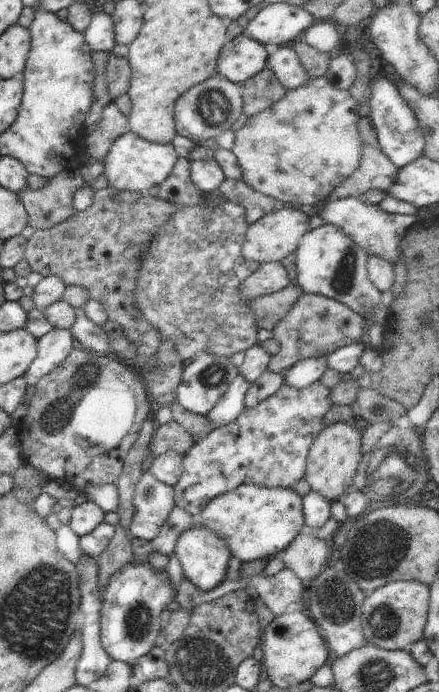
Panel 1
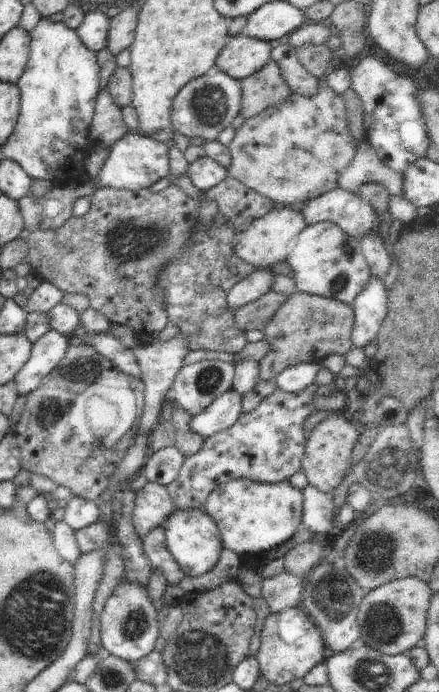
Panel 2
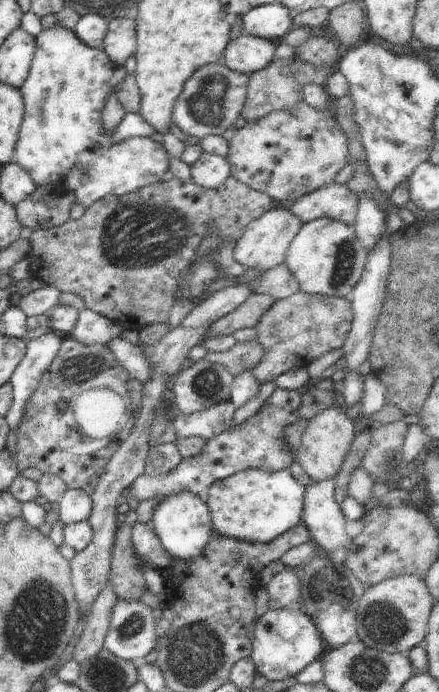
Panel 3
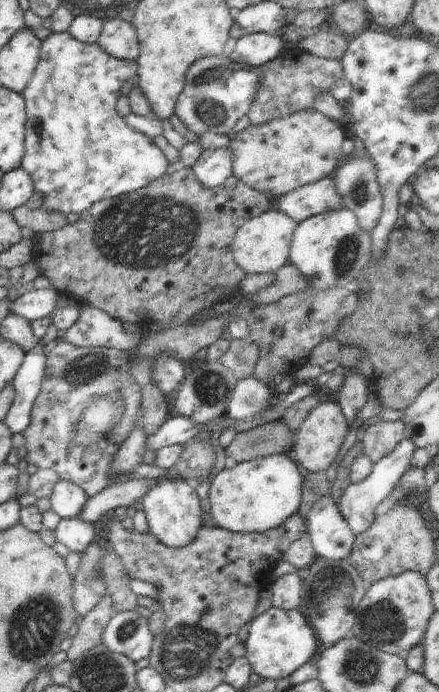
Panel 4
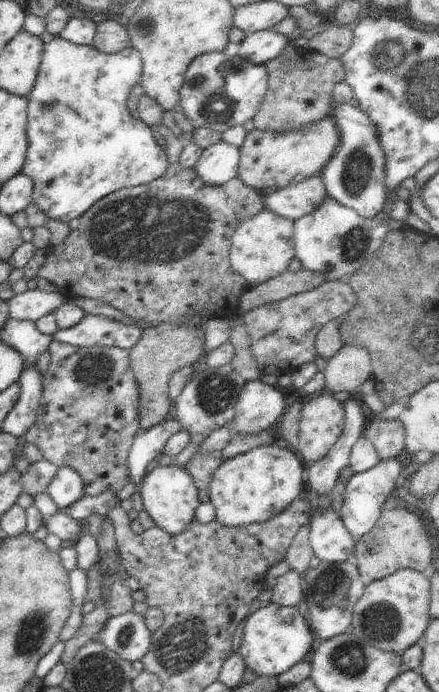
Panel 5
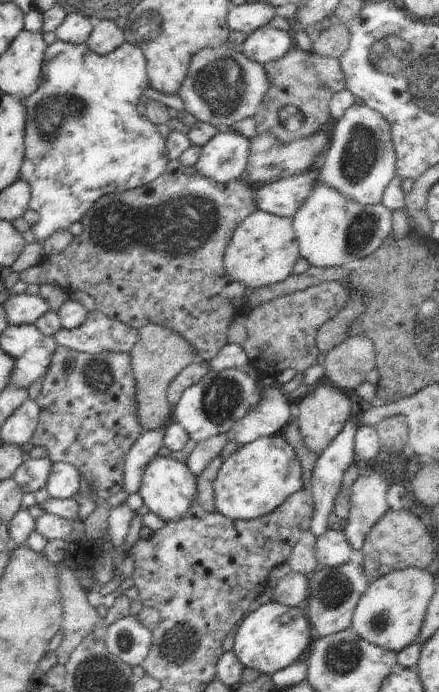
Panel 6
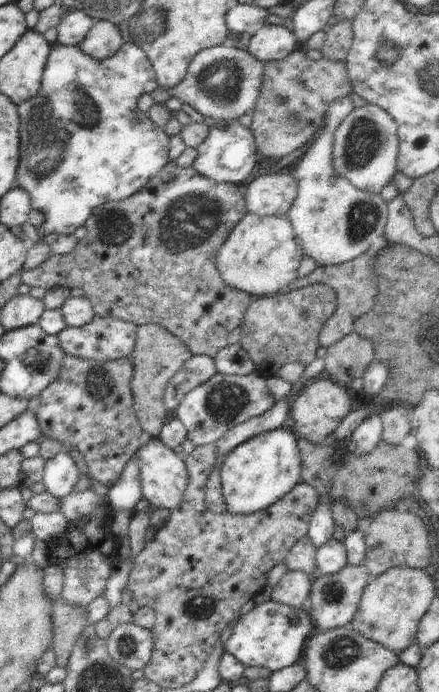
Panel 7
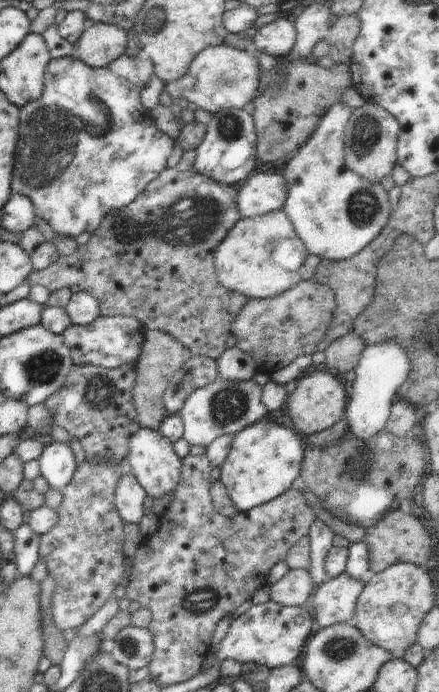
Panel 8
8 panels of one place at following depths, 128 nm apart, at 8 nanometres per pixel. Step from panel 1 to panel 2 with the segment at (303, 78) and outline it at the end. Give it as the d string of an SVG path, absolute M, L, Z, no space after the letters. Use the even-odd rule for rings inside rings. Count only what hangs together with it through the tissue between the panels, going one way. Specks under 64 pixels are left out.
M286 42L280 43L279 46L273 48L271 60L278 64L281 78L292 93L306 97L314 97L314 94L317 94L319 80L302 66L295 48L292 48Z

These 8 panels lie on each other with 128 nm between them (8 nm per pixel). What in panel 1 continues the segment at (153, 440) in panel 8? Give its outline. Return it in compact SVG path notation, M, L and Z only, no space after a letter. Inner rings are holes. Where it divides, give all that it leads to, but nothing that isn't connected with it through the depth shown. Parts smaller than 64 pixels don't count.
M190 526L190 530L186 530L174 546L174 553L177 555L184 577L194 583L202 592L214 590L216 586L220 586L228 574L228 562L232 558L231 548L226 540L220 538L211 529L205 527L196 528Z

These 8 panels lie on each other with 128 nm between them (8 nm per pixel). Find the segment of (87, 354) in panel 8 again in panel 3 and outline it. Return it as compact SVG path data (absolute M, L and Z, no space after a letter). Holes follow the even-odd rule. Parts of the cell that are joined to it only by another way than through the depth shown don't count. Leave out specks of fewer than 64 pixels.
M85 307L79 312L79 317L72 331L71 338L82 344L100 343L105 345L113 338L120 337L123 328L107 316Z

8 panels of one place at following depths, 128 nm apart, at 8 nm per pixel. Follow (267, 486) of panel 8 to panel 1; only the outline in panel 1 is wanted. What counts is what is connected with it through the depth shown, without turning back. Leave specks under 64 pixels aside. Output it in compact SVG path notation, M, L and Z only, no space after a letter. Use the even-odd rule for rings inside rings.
M244 484L216 496L202 513L200 524L226 540L233 556L243 562L278 556L291 542L306 531L303 498L292 488L265 488Z

